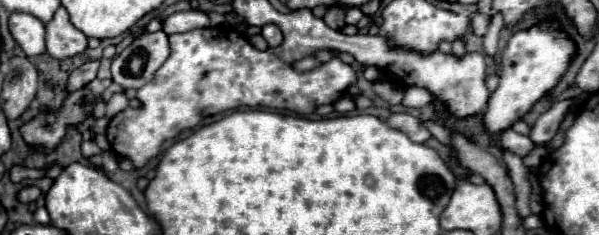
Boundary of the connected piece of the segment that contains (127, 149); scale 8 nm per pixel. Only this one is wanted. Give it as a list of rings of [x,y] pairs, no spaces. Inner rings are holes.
[[[226,27],[170,35],[170,47],[172,53],[166,63],[154,73],[150,83],[138,89],[138,99],[144,107],[126,107],[110,119],[106,129],[112,151],[118,157],[130,159],[136,169],[156,157],[164,141],[196,127],[204,117],[234,107],[272,107],[306,115],[320,105],[336,103],[346,95],[346,89],[358,81],[356,71],[338,57],[306,73],[298,73],[272,51],[258,51],[242,33]]]

